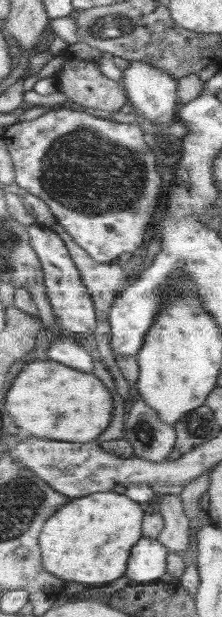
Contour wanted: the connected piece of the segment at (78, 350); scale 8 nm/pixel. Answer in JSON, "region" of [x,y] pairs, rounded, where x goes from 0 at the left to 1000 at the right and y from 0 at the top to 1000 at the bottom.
{"region":[[[293,543],[243,549],[243,556],[207,569],[216,582],[342,600],[419,605],[419,582],[374,561],[347,558],[333,546]]]}

